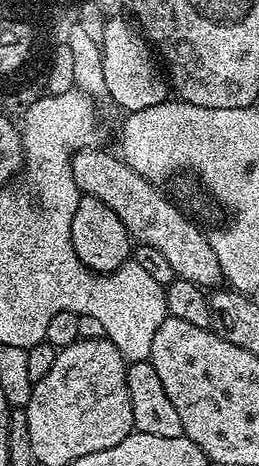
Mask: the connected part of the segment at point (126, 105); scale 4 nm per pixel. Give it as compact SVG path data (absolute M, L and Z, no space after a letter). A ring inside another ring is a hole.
M105 18L104 32L99 41L102 68L108 90L107 98L116 102L124 113L150 109L150 105L158 105L170 95L170 84L162 74L157 56L148 40L131 22L129 23L124 19Z

